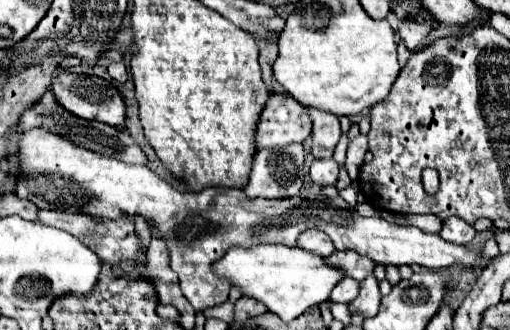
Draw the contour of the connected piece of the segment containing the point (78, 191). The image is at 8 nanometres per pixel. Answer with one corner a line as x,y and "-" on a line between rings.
41,127
23,133
23,139
19,143
19,157
21,157
21,171
17,177
17,197
25,197
33,201
39,209
53,209
53,211
65,211
65,213
83,213
89,217
97,219
121,219
121,217
131,217
135,219
137,215
145,217
147,221
153,221
155,235
167,243
169,251
169,267
179,275
181,281
181,291
189,299
195,311
215,307
227,301
229,297
229,283
225,279
219,279
211,275
213,271
209,269
213,261
221,259
229,247
243,245
243,247
253,247
259,243
281,243
287,247
297,247
297,235
301,235
307,227
317,227
325,231
337,251
357,251
359,255
369,257
371,261
381,261
385,265
421,265
427,269
441,269
441,267
451,267
453,263
461,263
465,267
487,267
493,259
485,261
483,253
477,253
469,247
463,245
453,245
441,235
427,235
417,227
405,227
405,225
395,225
385,219
373,219
373,217
361,217
345,199
335,197
329,199
325,195
313,195
313,197
289,197
289,199
249,199
241,189
223,189
223,187
207,187
199,193
189,193
189,191
179,191
165,179
161,179
157,173
153,173
149,167
139,167
139,165
127,165
117,159
99,155
95,151
83,149
73,145
71,141
53,135
49,131
43,131

